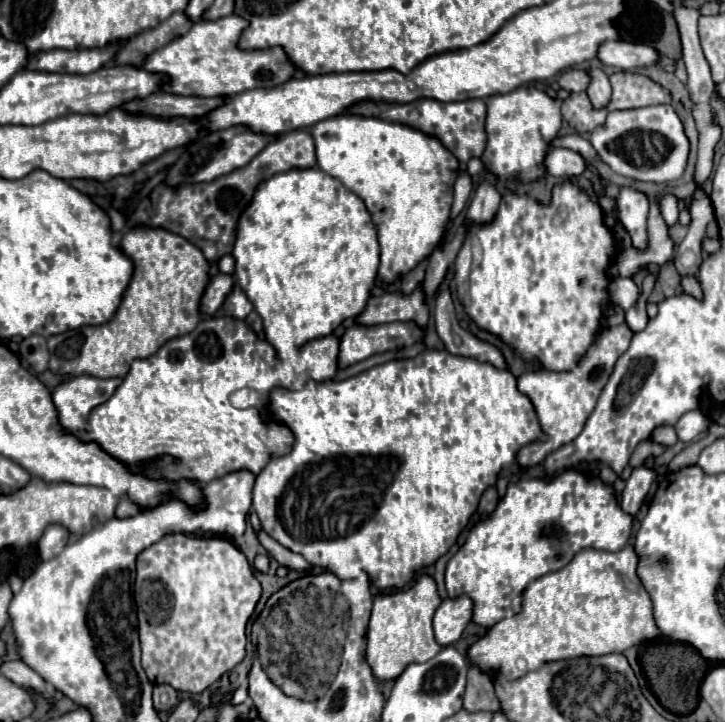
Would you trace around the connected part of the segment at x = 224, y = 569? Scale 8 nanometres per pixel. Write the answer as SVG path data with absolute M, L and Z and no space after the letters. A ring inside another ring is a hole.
M166 535L138 555L134 599L138 607L138 631L142 643L142 667L154 685L170 685L176 691L202 693L246 655L246 623L260 599L260 583L252 575L244 553L228 539L202 539L192 535Z

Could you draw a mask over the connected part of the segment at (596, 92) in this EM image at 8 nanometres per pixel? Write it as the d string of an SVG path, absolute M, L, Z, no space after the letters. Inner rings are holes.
M590 69L588 73L592 77L590 87L586 91L588 97L590 97L590 103L594 105L594 109L604 109L610 103L610 97L612 97L610 81L608 81L606 73L600 71L600 69Z

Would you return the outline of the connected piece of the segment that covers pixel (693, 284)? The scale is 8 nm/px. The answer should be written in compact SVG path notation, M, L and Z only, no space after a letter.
M682 277L682 289L684 289L684 293L696 297L698 301L702 301L702 297L704 297L702 289L700 289L700 283L696 281L696 277Z

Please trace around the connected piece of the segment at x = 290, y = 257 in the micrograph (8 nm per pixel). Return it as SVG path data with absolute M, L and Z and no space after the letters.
M312 167L278 173L258 185L250 207L238 221L232 255L236 259L238 285L262 317L266 341L282 357L314 337L330 335L344 319L362 313L378 273L380 245L364 201L336 177Z

